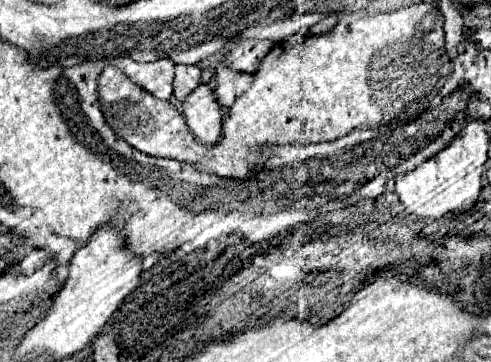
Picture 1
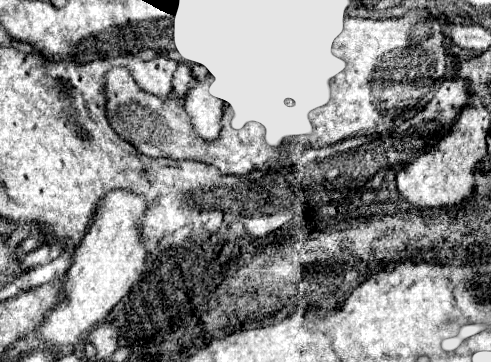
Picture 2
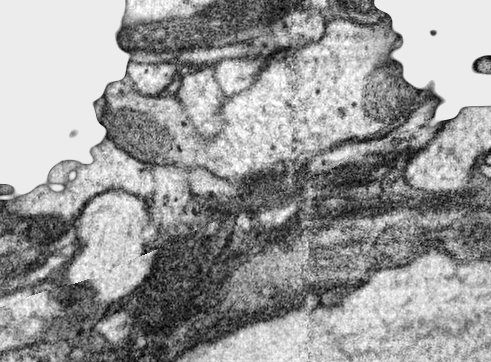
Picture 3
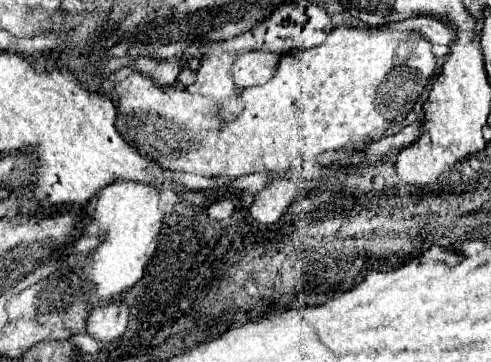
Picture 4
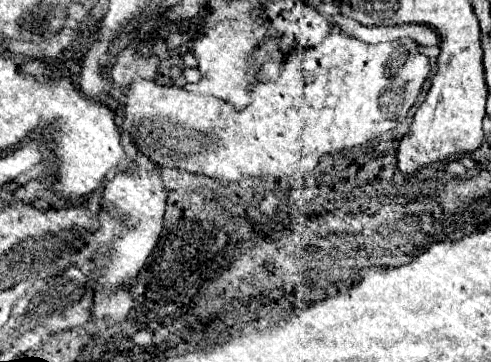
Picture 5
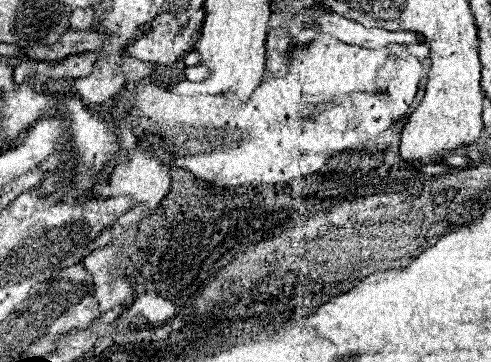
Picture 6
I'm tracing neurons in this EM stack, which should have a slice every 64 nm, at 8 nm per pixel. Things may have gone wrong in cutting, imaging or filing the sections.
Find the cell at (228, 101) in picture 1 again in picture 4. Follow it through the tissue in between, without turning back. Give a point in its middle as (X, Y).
(253, 69)

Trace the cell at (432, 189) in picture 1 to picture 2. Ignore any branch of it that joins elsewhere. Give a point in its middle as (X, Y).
(445, 176)

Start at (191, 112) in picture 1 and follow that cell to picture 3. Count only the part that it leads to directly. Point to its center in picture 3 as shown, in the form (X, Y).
(202, 97)

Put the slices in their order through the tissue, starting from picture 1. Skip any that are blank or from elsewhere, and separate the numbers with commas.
1, 2, 3, 4, 5, 6

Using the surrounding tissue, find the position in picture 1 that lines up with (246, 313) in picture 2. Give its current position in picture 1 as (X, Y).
(246, 313)

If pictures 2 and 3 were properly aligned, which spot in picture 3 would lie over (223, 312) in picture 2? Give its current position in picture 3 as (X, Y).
(231, 309)

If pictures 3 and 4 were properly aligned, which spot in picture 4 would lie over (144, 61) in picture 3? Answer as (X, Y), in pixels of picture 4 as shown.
(152, 58)

